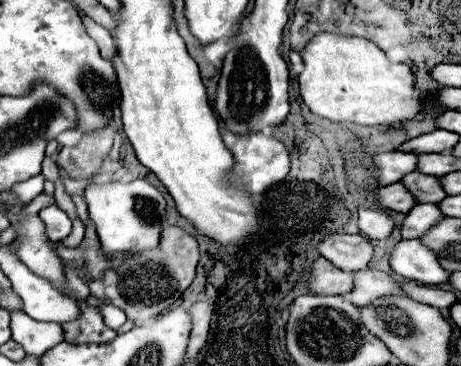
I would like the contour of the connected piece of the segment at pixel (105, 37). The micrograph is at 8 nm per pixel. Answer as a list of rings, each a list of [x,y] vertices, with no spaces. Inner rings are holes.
[[[82,16],[82,24],[84,24],[88,36],[92,36],[92,38],[96,40],[96,44],[98,44],[102,56],[108,58],[108,60],[112,60],[114,54],[116,54],[116,42],[112,40],[110,32],[106,32],[106,28],[102,28],[100,24],[96,24],[96,22],[90,20],[88,16]]]

